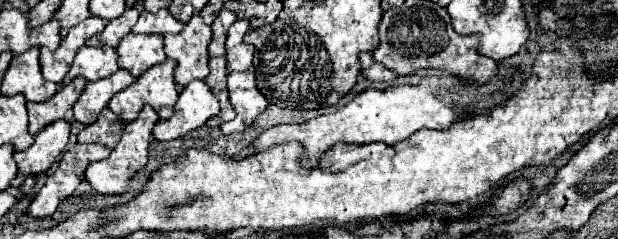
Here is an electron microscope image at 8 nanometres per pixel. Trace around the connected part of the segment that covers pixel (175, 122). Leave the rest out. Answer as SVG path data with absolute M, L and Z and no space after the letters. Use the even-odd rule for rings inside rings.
M193 80L183 88L175 104L175 112L169 120L159 120L153 128L153 136L159 142L175 140L191 130L203 126L211 116L219 114L219 102L203 80Z

